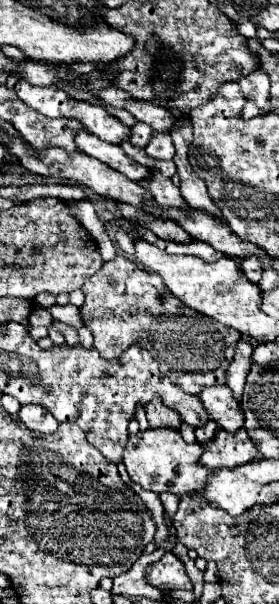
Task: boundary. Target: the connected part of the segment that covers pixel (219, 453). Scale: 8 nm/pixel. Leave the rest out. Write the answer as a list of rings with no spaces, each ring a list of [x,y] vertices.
[[[240,429],[238,433],[218,431],[218,437],[212,439],[212,443],[206,443],[206,447],[208,455],[204,455],[204,465],[212,469],[234,469],[260,457],[258,447],[244,429]]]

